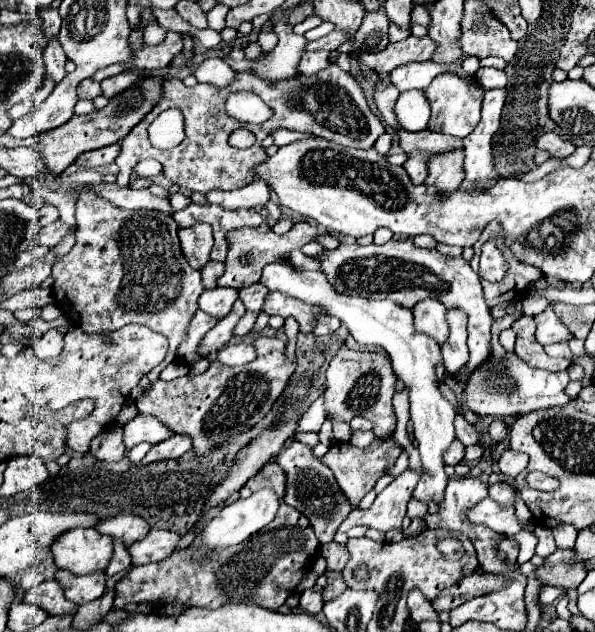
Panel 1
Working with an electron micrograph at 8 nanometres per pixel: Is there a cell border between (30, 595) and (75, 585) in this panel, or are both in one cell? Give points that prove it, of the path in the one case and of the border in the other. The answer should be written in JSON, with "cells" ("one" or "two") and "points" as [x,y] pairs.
{"cells":"two","points":[[55,579],[62,586],[62,589],[65,591],[65,596],[72,603],[75,603],[78,607]]}

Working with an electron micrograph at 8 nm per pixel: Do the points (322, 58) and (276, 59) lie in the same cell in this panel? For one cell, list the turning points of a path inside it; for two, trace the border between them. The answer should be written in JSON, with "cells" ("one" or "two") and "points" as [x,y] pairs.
{"cells":"two","points":[[300,73],[298,67],[301,58],[305,55],[305,52],[308,51]]}

